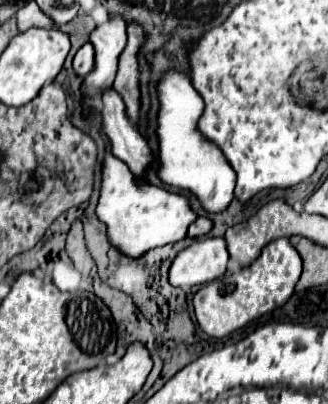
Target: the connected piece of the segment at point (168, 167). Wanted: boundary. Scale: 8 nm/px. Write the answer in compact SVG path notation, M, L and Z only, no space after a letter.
M171 70L159 84L159 102L159 178L165 184L193 192L207 212L225 210L233 200L235 172L215 142L205 138L205 134L201 134L197 128L197 122L205 110L203 98L185 74Z

